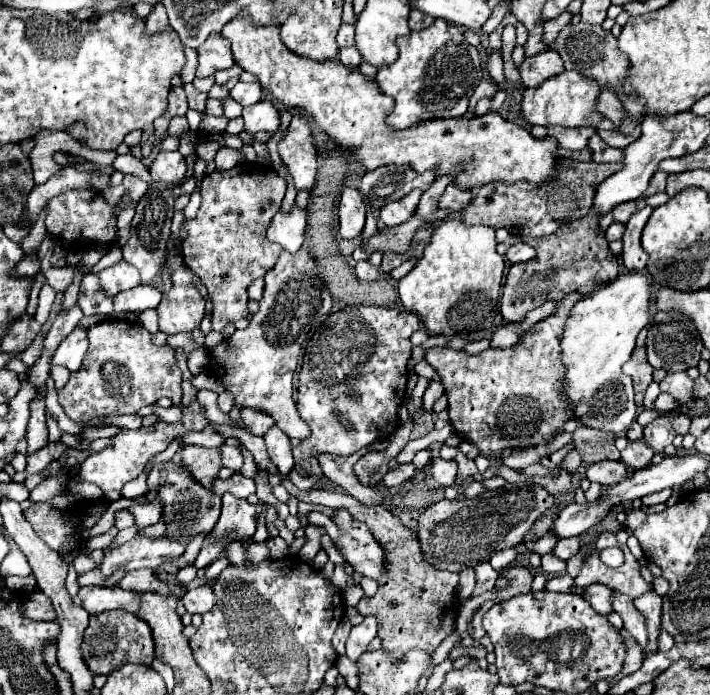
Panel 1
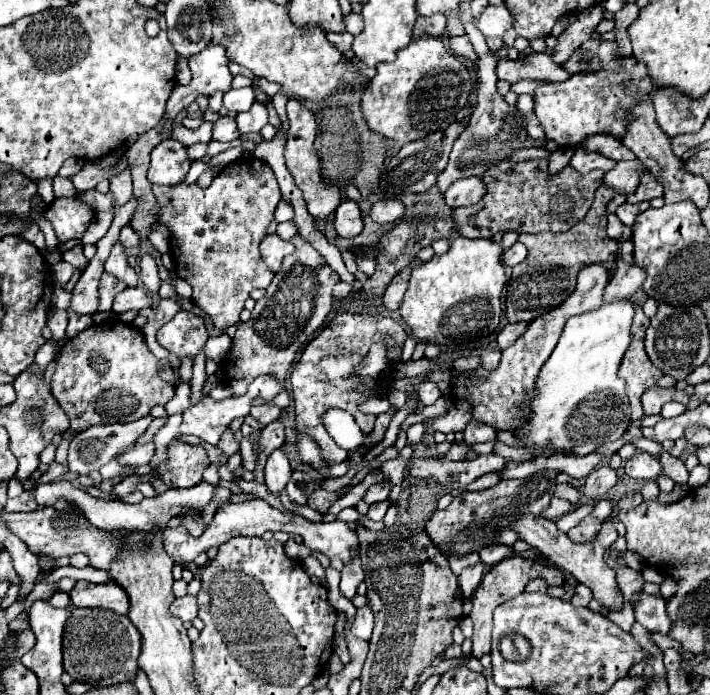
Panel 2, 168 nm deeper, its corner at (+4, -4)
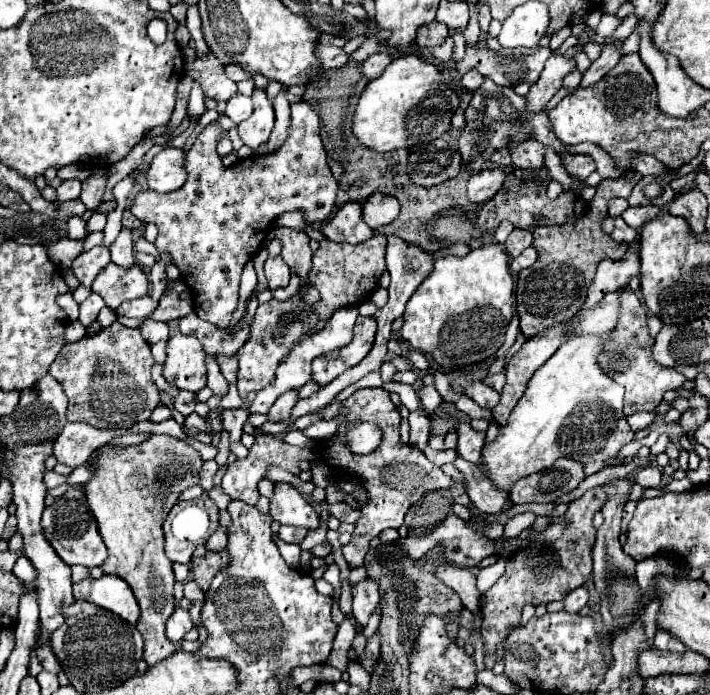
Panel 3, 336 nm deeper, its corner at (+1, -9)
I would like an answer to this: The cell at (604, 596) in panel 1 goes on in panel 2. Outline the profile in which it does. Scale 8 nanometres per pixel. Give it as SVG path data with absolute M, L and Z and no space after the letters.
M579 583L579 585L575 587L575 595L573 595L571 603L573 603L575 607L587 607L589 601L591 601L591 589L587 589L585 585Z

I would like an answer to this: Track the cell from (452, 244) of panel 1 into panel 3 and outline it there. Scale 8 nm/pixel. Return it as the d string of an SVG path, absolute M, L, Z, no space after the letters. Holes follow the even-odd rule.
M484 244L466 256L444 256L418 286L404 310L402 338L410 348L428 354L446 370L476 364L496 354L512 318L514 278L502 244ZM440 348L440 354L434 354Z

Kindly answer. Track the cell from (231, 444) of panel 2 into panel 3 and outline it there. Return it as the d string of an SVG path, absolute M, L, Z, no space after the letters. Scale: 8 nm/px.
M244 408L226 410L226 412L222 412L222 418L224 418L224 430L230 434L230 442L240 442L242 426L248 418L248 412Z

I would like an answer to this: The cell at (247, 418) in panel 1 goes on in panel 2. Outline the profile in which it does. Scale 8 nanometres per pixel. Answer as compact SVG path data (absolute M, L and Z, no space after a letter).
M257 405L251 409L251 417L263 425L273 423L279 415L281 415L281 409L277 405Z

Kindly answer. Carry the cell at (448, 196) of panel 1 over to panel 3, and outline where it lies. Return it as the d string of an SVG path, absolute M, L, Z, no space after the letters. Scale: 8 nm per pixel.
M502 168L478 172L478 174L470 176L466 196L470 198L470 202L482 204L482 202L490 200L502 188L502 182L504 182L504 170Z

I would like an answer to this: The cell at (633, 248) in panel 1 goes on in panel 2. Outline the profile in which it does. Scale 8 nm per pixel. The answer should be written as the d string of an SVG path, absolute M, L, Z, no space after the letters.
M617 261L617 269L609 281L609 285L605 287L603 293L603 301L611 303L611 301L621 301L621 299L629 299L645 281L645 273L643 269L639 269L635 263L625 263L625 261Z

